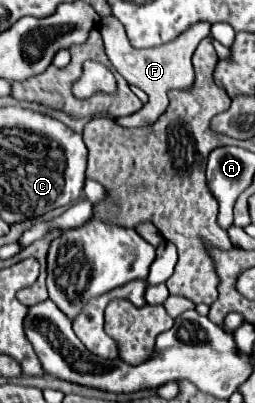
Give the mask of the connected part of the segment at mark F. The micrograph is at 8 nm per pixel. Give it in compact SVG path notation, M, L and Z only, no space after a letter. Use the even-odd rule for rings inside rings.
M111 16L111 18L105 18L105 20L99 22L99 30L101 30L103 42L105 42L105 52L111 60L111 64L115 66L115 70L129 84L139 86L149 96L149 102L137 114L131 114L127 118L117 118L115 122L119 126L123 126L123 128L151 126L167 110L169 90L171 88L189 88L193 84L191 56L195 52L195 46L199 46L199 42L209 36L209 28L211 28L209 24L195 24L193 30L187 30L185 34L181 34L177 38L177 42L173 42L173 44L165 44L165 46L159 46L159 48L149 48L149 50L137 50L137 48L129 46L129 38L125 34L125 28L121 26L121 22L117 22L117 18Z

